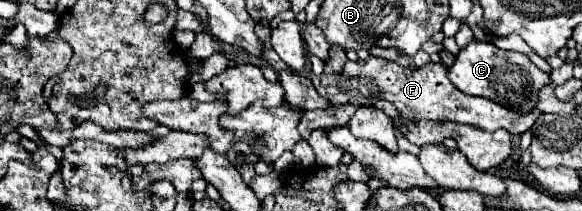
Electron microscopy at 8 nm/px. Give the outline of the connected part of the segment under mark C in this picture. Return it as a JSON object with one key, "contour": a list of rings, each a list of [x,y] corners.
{"contour":[[[472,40],[456,54],[454,64],[448,68],[448,80],[464,94],[484,96],[508,108],[530,112],[538,102],[538,90],[550,82],[550,76],[534,66],[526,54],[502,50],[490,42]]]}

